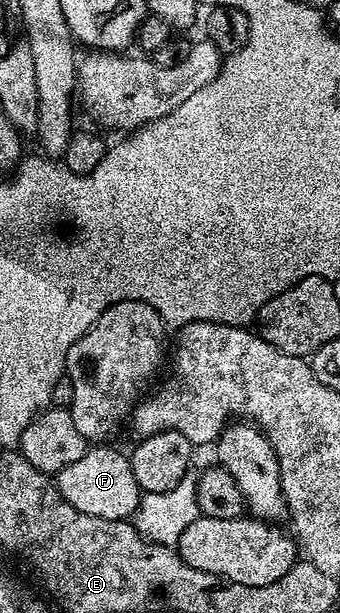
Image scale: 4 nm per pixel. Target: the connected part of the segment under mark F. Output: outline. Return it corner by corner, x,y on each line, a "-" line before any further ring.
91,445
84,456
80,456
80,460
68,464
68,468
59,472
56,485
60,496
64,496
64,500
76,508
76,512
84,512
100,520
124,522
133,519
144,492
136,484
136,476
132,476
129,457
110,445

